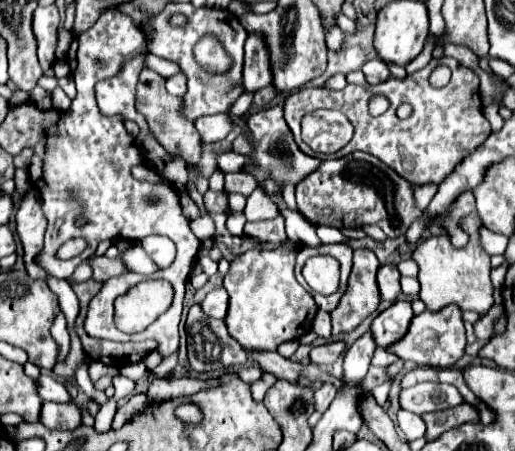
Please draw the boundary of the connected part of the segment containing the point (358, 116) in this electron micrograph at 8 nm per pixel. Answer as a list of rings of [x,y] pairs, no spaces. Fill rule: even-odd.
[[[443,57],[441,63],[447,63],[447,67],[453,71],[451,83],[449,83],[447,87],[443,87],[443,89],[433,89],[433,87],[429,85],[429,75],[431,75],[431,71],[437,67],[437,61],[431,61],[427,67],[423,67],[421,71],[415,71],[413,75],[407,75],[405,79],[393,79],[393,77],[389,77],[387,81],[377,83],[377,85],[365,85],[365,87],[361,87],[361,85],[347,85],[347,87],[341,89],[341,91],[327,91],[327,89],[312,87],[288,96],[284,105],[284,117],[285,120],[287,119],[287,124],[295,137],[295,143],[299,145],[299,149],[301,149],[305,155],[319,157],[321,160],[341,158],[354,151],[371,153],[373,157],[377,157],[379,161],[383,161],[387,167],[391,167],[395,173],[399,173],[403,179],[407,179],[413,187],[429,185],[429,183],[441,185],[441,183],[445,181],[445,177],[447,177],[467,155],[471,155],[471,153],[489,137],[489,133],[491,133],[491,125],[489,125],[489,121],[485,119],[485,115],[483,115],[483,106],[481,99],[479,99],[479,77],[477,77],[469,67],[463,67],[461,63],[457,63],[457,61],[451,59],[451,57]],[[375,93],[383,93],[383,95],[387,95],[389,101],[391,101],[389,111],[387,111],[385,115],[381,115],[381,117],[371,117],[369,111],[367,111],[367,103],[369,103],[369,99],[371,99]],[[303,99],[309,99],[309,101],[307,101],[309,102],[309,111],[327,109],[327,107],[329,107],[329,109],[343,111],[343,113],[349,117],[349,121],[353,123],[355,130],[351,141],[337,153],[325,155],[313,152],[309,145],[301,141],[301,123],[292,123],[291,120],[297,119],[289,119],[289,114],[291,115],[292,112],[298,113],[298,108],[300,111],[300,107],[294,106],[293,102],[303,102],[302,104],[304,104],[305,101],[296,101]],[[401,103],[409,103],[409,105],[413,107],[413,115],[411,115],[409,119],[405,119],[405,121],[401,121],[401,119],[395,115],[395,109],[397,109]]]

